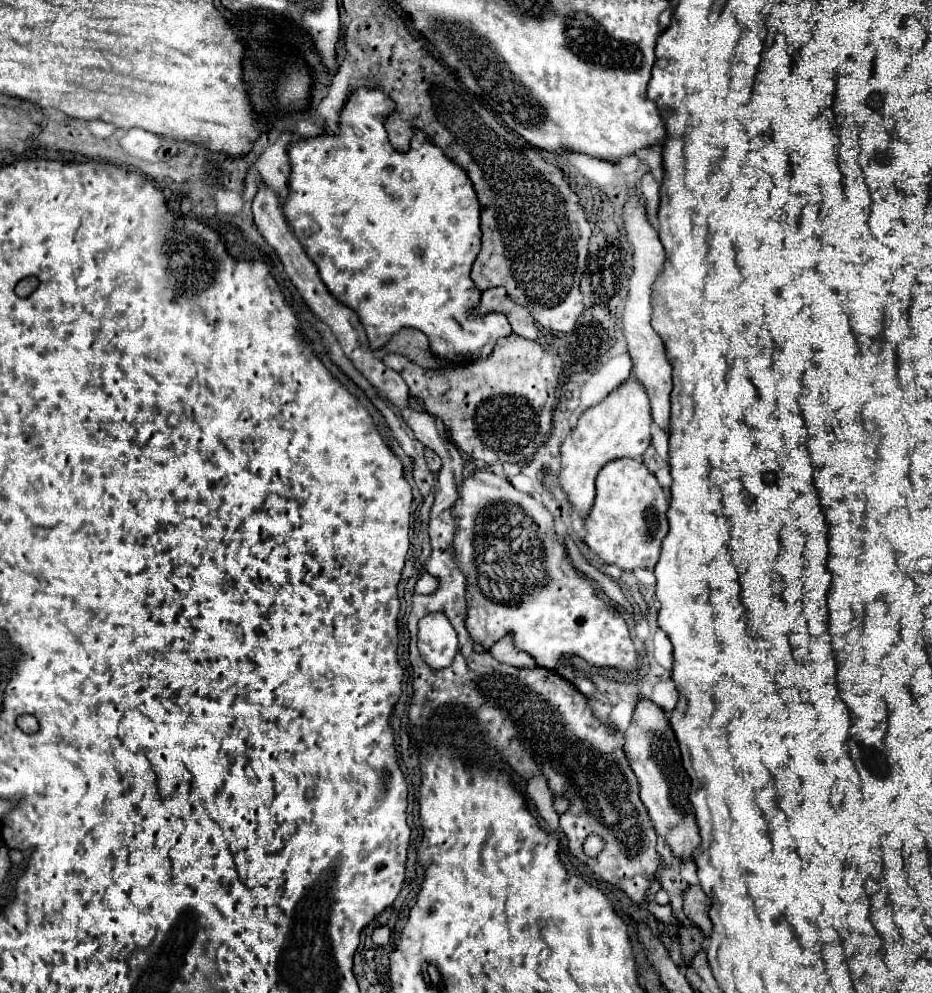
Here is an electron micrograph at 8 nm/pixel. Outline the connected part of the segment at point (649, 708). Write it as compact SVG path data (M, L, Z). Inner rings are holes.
M639 701L631 725L625 731L625 737L627 737L625 753L631 763L631 769L639 779L641 785L639 795L649 811L657 835L667 841L667 845L671 847L677 859L681 861L693 859L693 851L701 845L701 835L695 821L693 805L687 799L691 789L691 779L683 769L679 743L661 707L657 707L653 701Z

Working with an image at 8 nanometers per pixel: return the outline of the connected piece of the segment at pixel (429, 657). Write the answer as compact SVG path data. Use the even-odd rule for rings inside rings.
M429 613L418 623L418 649L431 669L445 669L457 655L457 633L443 613Z

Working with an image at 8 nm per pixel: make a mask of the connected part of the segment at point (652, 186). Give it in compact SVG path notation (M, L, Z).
M651 173L643 175L643 179L641 179L641 195L643 195L643 205L645 205L647 219L651 223L655 223L657 221L657 211L659 211L659 185L655 183Z

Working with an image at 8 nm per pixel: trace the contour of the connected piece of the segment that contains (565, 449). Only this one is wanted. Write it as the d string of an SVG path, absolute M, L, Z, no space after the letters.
M631 375L623 385L619 385L617 389L613 389L601 403L589 407L577 421L577 427L571 431L571 435L563 441L561 445L561 487L567 493L569 501L573 507L579 509L581 517L585 517L589 513L589 509L593 507L593 499L595 499L595 479L599 475L599 471L613 459L619 457L631 457L631 459L641 459L641 455L647 451L647 447L651 445L651 409L649 409L649 397L645 387L635 379L635 375Z

